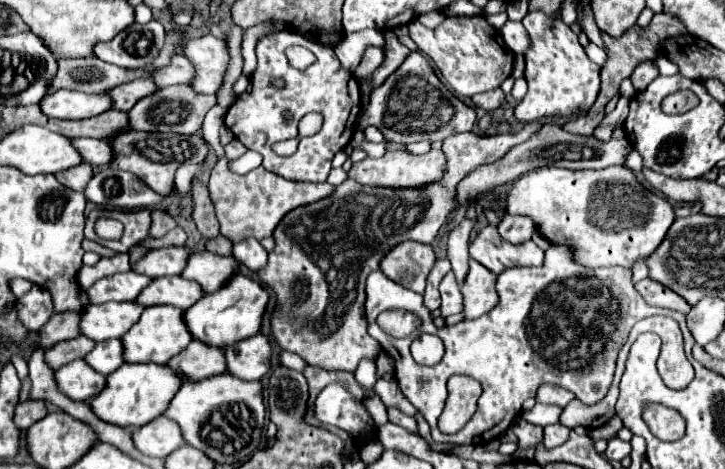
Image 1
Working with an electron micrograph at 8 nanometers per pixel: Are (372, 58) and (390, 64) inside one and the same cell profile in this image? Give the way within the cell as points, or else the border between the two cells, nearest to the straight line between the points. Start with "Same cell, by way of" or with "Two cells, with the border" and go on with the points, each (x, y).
Two cells, with the border (359, 80), (369, 80), (371, 77), (373, 77), (373, 73), (378, 69), (378, 66), (382, 65), (384, 59), (383, 47)

